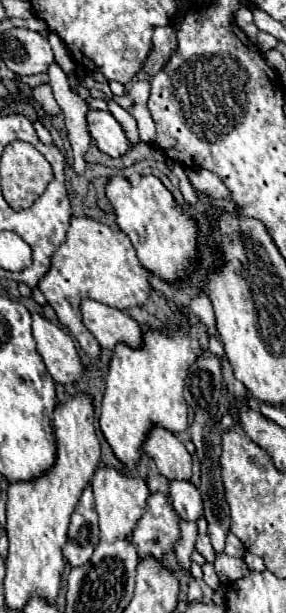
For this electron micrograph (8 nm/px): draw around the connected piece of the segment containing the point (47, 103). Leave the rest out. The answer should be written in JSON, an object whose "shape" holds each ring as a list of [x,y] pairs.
{"shape":[[[39,84],[33,88],[33,96],[41,102],[43,110],[49,114],[50,117],[55,117],[60,112],[60,107],[54,101],[54,95],[52,93],[51,84]]]}

